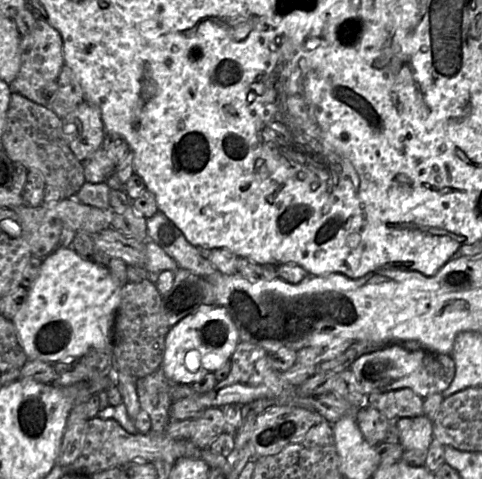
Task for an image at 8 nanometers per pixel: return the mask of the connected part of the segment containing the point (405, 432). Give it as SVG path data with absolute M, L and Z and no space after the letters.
M422 415L400 418L395 423L404 450L416 451L424 455L433 439L432 421Z

